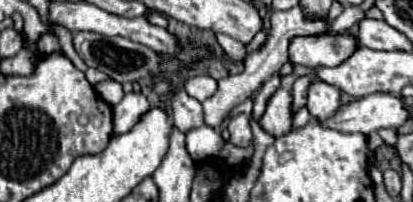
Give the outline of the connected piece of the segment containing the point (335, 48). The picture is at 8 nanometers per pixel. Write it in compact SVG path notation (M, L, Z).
M352 35L296 37L290 43L290 61L304 67L334 67L356 49Z

